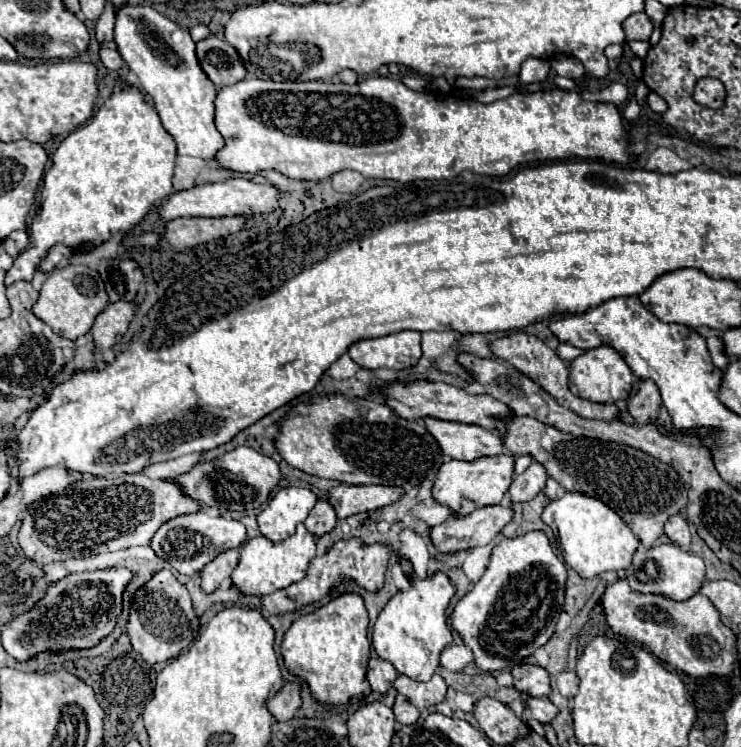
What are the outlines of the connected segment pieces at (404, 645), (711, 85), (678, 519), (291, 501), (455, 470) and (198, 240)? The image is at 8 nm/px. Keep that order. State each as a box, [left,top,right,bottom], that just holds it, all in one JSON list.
[[371,572,455,682],[693,78,725,108],[665,516,691,546],[257,486,317,542],[433,454,515,516],[165,216,245,250]]

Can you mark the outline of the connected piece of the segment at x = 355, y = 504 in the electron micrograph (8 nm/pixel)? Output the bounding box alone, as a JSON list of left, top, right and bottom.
[327,484,403,518]

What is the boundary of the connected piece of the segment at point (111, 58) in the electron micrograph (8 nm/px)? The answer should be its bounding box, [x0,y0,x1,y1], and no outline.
[99,48,125,70]

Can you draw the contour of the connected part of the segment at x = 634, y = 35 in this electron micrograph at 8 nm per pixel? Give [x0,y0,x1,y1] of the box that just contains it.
[623,12,653,40]

